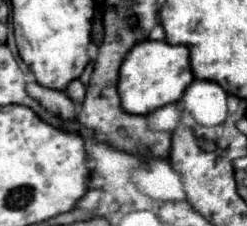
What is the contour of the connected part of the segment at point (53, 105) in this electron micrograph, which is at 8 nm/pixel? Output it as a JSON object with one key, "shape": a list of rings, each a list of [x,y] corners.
{"shape":[[[27,83],[27,93],[37,99],[47,111],[55,113],[55,115],[61,115],[63,119],[73,119],[73,101],[63,93],[63,91],[57,91],[57,89],[47,89],[39,83]]]}

